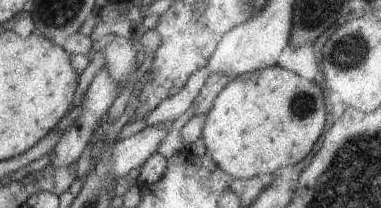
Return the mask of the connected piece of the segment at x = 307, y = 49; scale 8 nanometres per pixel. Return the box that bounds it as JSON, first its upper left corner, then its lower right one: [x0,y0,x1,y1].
[276,43,320,78]

